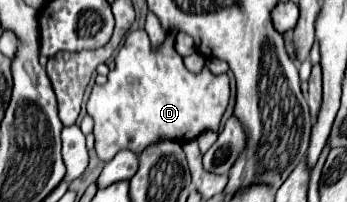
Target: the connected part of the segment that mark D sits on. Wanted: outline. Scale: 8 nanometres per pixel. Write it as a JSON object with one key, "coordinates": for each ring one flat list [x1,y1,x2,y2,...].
{"coordinates":[[144,29,130,31,108,81,92,87,86,109,94,119,94,149,100,161,110,161,122,149,142,153,152,143,186,143,204,131,218,131,230,99,228,75,212,75,206,67,200,73,188,71,174,49,176,35,176,29,168,29,168,39,154,49]]}

